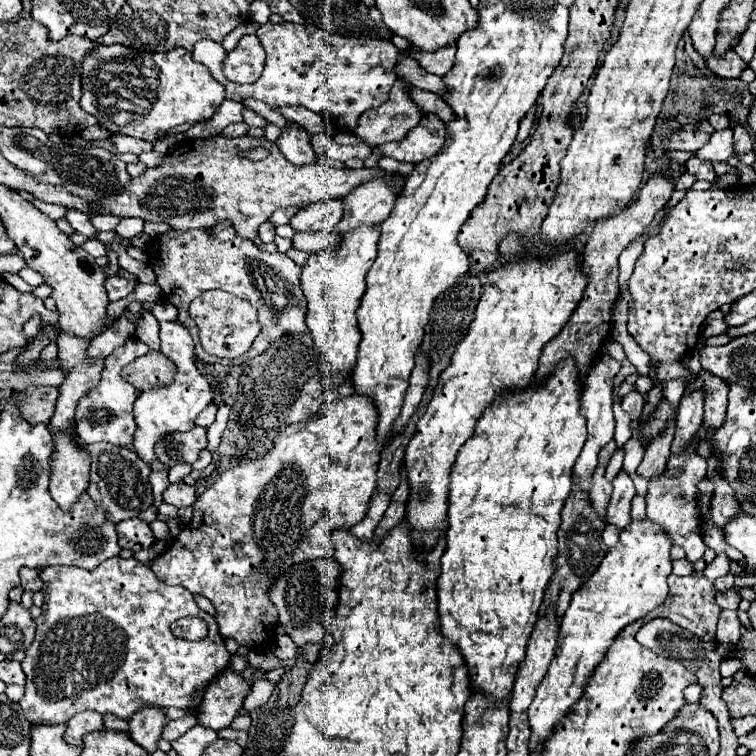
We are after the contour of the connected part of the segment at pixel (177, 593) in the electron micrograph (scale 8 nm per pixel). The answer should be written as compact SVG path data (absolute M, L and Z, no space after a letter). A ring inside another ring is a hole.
M111 558L95 570L83 570L75 566L47 566L39 570L43 580L43 614L35 620L37 632L27 648L27 656L21 662L27 676L21 708L25 718L33 726L63 724L73 714L83 710L111 712L119 718L129 718L145 704L153 706L191 706L191 694L197 688L205 688L219 672L229 664L231 654L225 650L225 642L219 636L217 622L205 610L201 610L193 594L183 586L163 584L151 568L135 558ZM185 616L197 616L207 622L209 632L197 642L189 642L173 636L171 624Z

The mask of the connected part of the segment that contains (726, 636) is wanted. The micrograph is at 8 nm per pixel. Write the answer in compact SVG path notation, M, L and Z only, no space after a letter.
M723 610L719 616L719 622L717 622L717 642L719 644L737 644L739 628L741 628L741 622L737 618L737 612Z

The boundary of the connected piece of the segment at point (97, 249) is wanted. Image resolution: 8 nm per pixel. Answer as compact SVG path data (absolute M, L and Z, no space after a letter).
M85 240L85 242L81 244L81 248L83 248L85 252L89 252L91 256L95 256L95 258L97 258L97 256L105 256L105 254L107 254L107 252L105 252L105 250L107 250L107 246L105 246L105 244L101 244L99 240Z

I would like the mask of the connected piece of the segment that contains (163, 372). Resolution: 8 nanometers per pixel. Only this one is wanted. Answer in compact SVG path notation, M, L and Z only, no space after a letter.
M150 350L123 368L121 376L139 391L167 386L175 376L175 364L163 352Z

